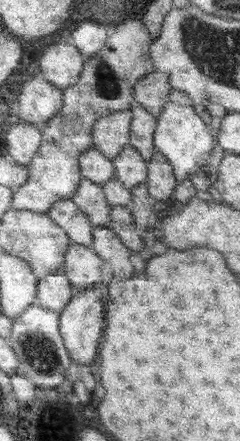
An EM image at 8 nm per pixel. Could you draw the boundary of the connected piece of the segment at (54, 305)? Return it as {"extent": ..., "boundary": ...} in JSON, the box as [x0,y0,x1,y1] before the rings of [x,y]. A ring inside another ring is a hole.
{"extent":[38,271,75,313],"boundary":[[[63,271],[40,278],[38,304],[43,308],[60,313],[75,294],[72,283]]]}

